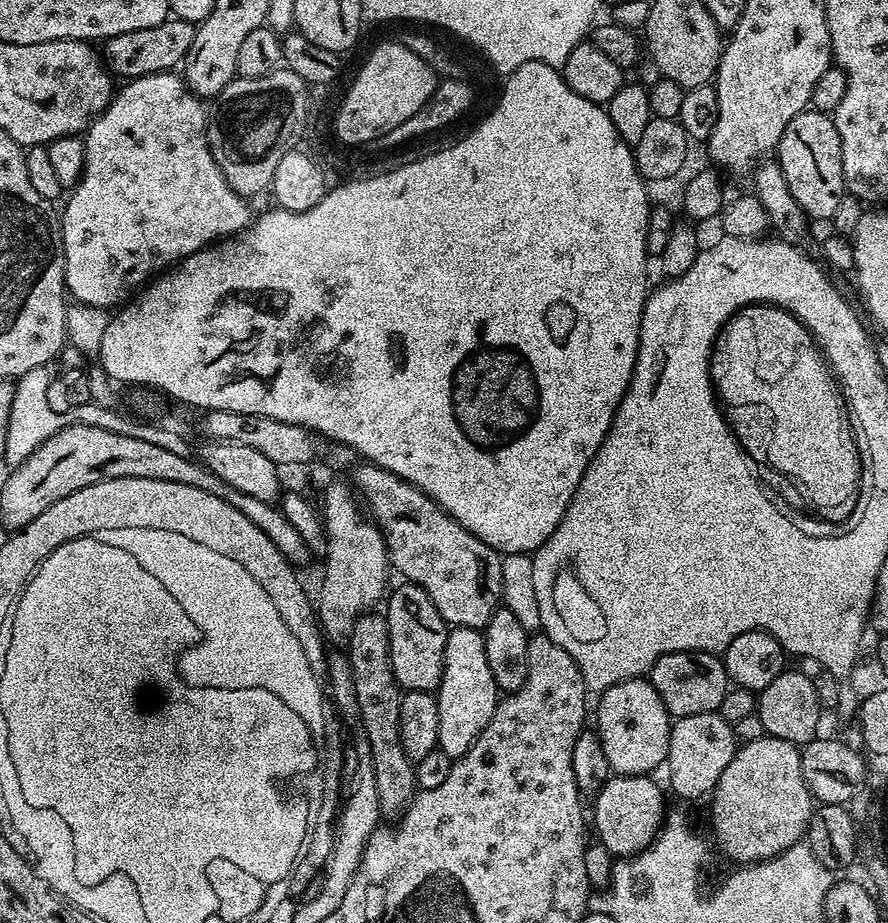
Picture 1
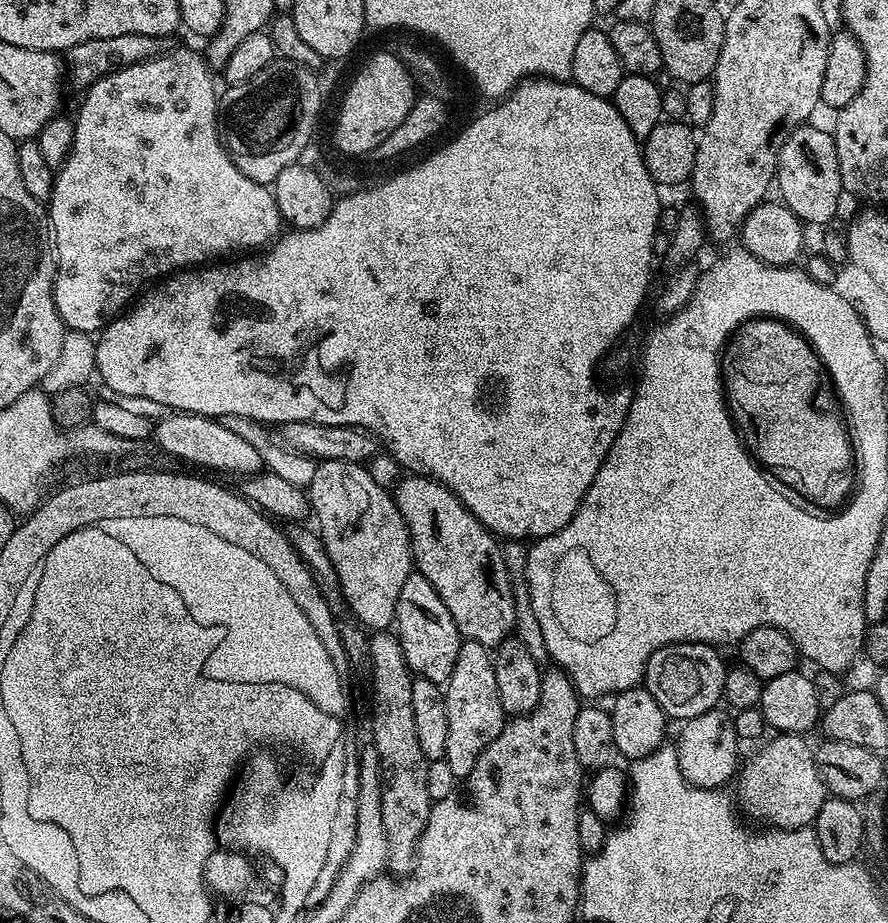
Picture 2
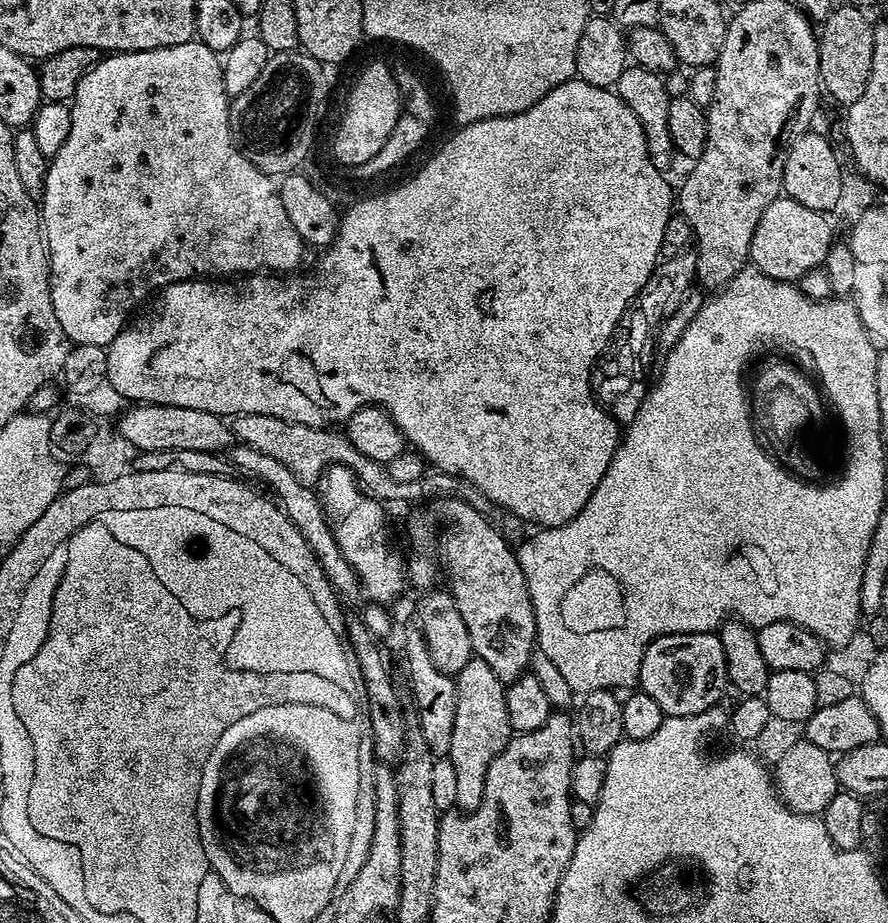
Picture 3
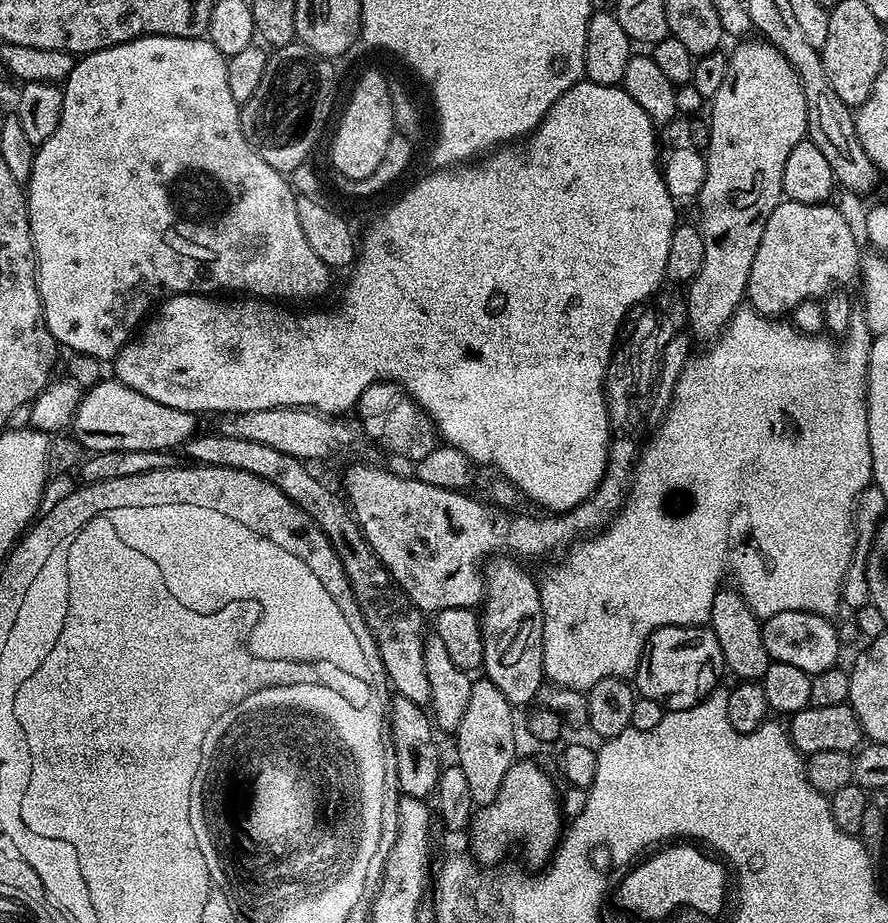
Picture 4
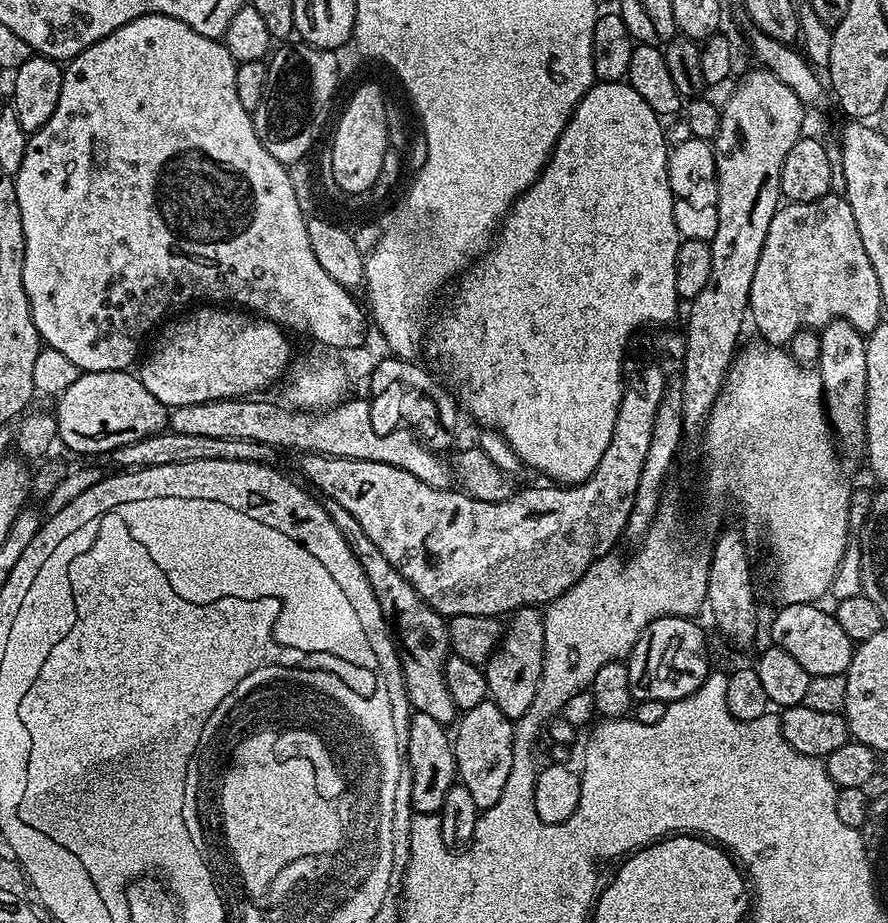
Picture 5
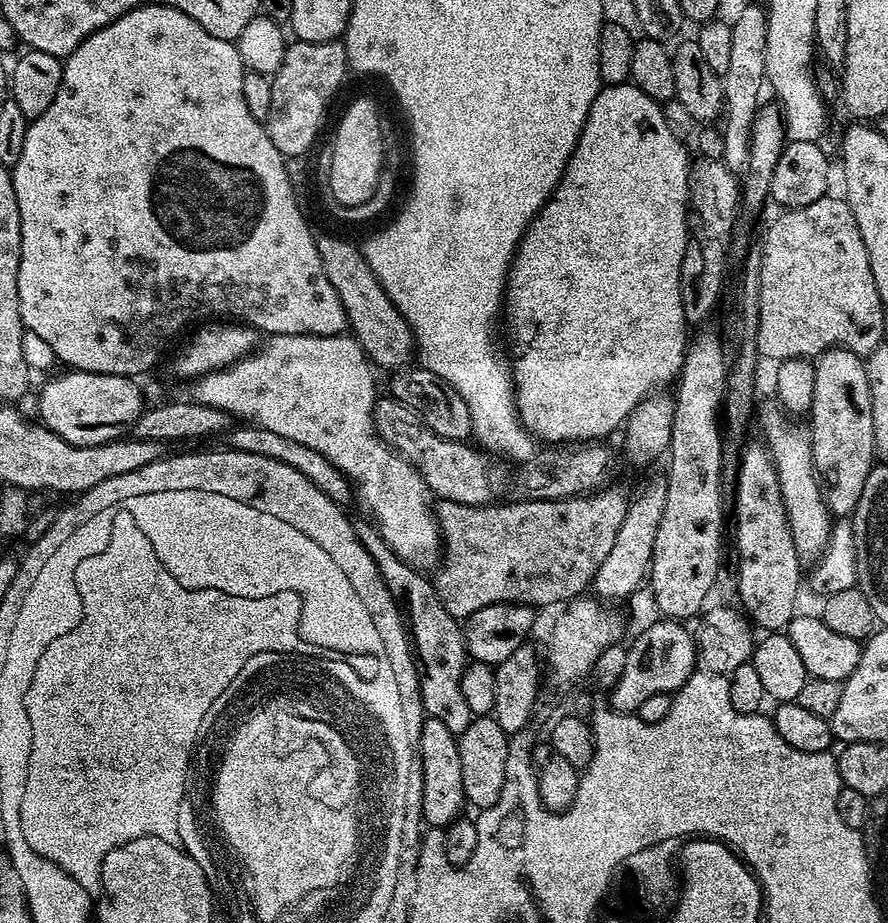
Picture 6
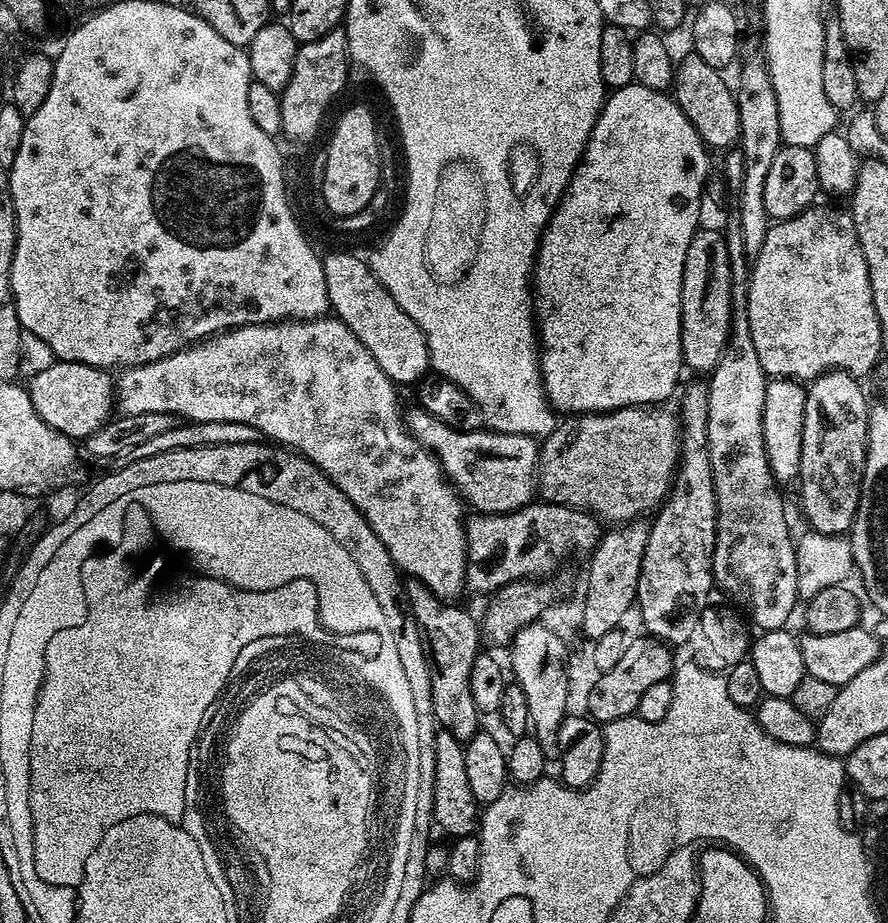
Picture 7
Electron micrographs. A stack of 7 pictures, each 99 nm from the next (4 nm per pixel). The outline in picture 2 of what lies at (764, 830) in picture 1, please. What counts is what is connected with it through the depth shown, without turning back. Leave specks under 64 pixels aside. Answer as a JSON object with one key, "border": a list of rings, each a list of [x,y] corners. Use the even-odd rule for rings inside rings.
{"border":[[[781,732],[773,735],[773,740],[769,742],[765,748],[760,748],[748,760],[748,765],[741,767],[738,772],[738,781],[740,780],[740,796],[738,795],[738,804],[741,809],[744,808],[756,820],[761,820],[761,825],[771,826],[773,828],[807,828],[813,823],[818,814],[818,810],[822,810],[822,802],[826,798],[826,789],[824,787],[824,779],[820,776],[820,768],[816,764],[816,753],[813,745],[808,745],[803,735],[794,732]]]}

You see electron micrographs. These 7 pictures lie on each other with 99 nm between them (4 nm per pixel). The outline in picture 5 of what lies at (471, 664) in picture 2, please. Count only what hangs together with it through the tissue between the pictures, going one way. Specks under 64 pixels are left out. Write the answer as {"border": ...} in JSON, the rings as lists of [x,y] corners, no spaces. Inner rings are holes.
{"border":[[[489,698],[463,713],[455,728],[454,749],[459,783],[464,784],[466,790],[470,790],[470,794],[474,797],[474,806],[482,810],[494,806],[494,802],[502,798],[502,789],[510,778],[510,762],[514,758],[513,721],[508,720],[506,714],[502,714],[502,710],[498,710],[495,702]]]}

